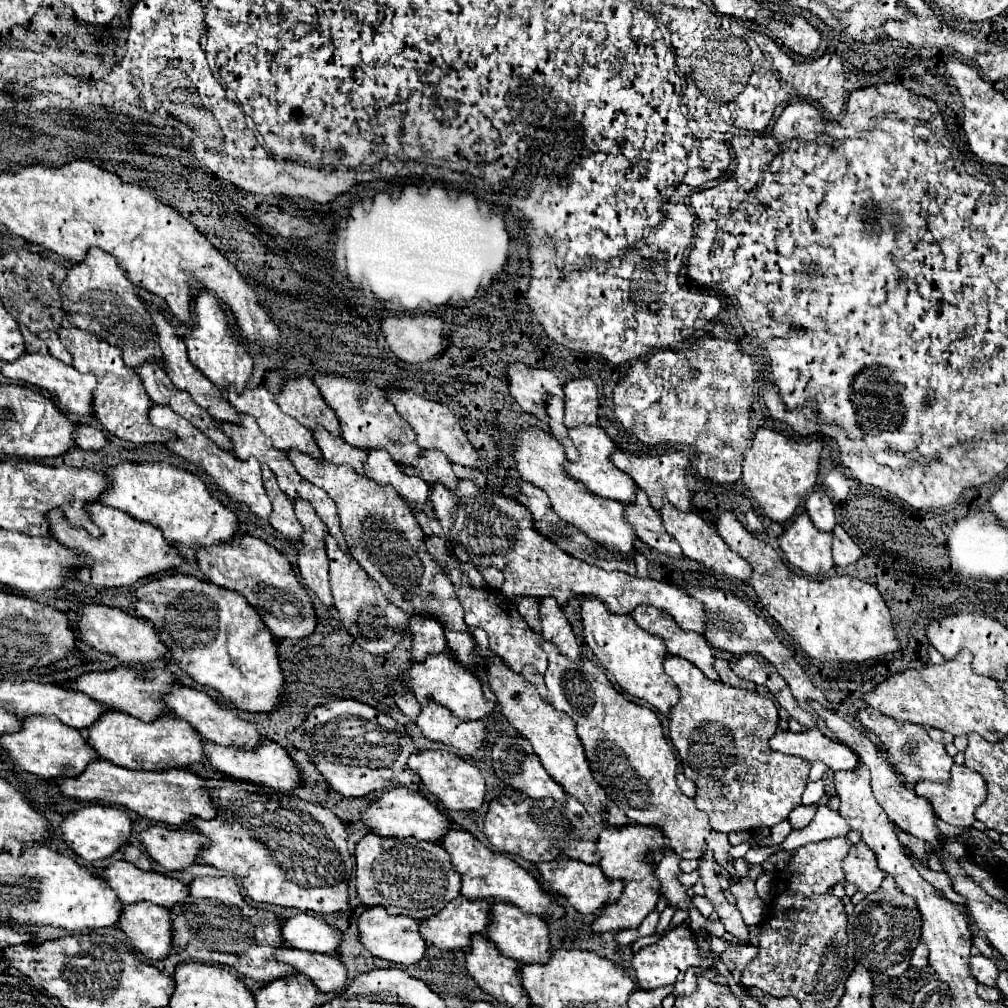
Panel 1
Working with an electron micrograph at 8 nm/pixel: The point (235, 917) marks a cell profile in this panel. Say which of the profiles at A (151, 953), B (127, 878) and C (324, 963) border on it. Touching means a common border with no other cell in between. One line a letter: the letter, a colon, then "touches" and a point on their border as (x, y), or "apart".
A: touches (172, 929)
B: touches (184, 899)
C: touches (282, 961)

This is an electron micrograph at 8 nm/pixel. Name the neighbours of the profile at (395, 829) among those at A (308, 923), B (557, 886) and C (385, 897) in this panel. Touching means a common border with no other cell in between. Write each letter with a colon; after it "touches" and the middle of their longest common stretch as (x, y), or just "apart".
A: apart
B: apart
C: touches (406, 837)

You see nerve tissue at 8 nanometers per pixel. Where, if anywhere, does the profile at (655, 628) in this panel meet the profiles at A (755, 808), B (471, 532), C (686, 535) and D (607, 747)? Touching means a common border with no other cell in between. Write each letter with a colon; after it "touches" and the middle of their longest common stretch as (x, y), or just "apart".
A: touches (693, 665)
B: touches (669, 615)
C: apart
D: apart

